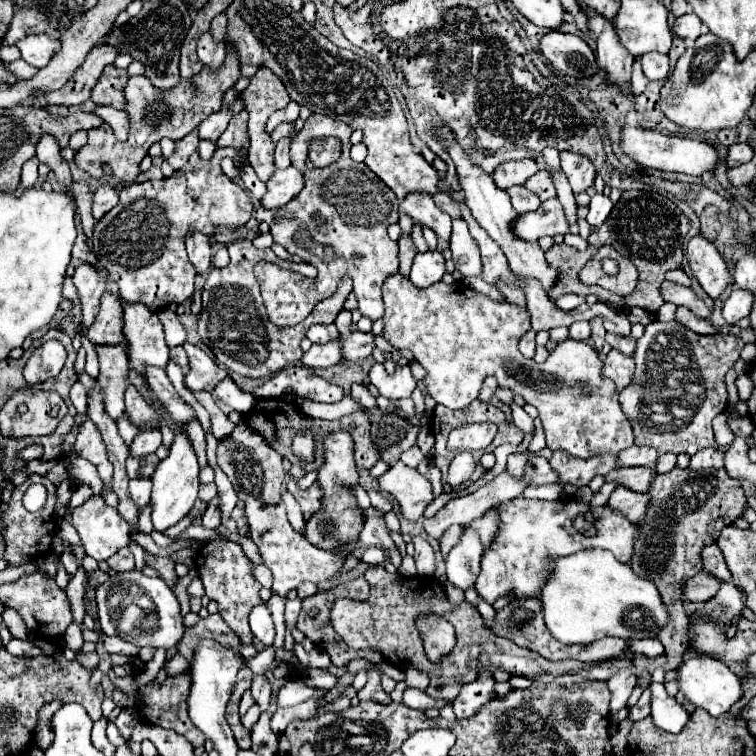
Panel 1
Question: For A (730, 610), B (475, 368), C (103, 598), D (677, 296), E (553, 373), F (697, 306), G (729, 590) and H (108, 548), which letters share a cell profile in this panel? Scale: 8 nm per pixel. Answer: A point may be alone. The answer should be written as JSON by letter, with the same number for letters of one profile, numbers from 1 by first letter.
{"A":1,"B":2,"C":3,"D":4,"E":2,"F":4,"G":1,"H":5}

